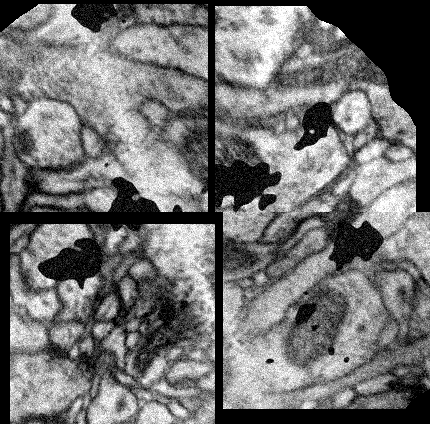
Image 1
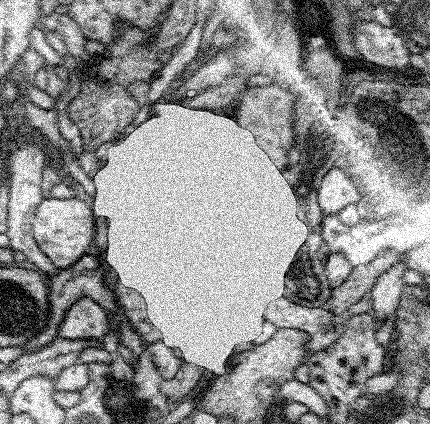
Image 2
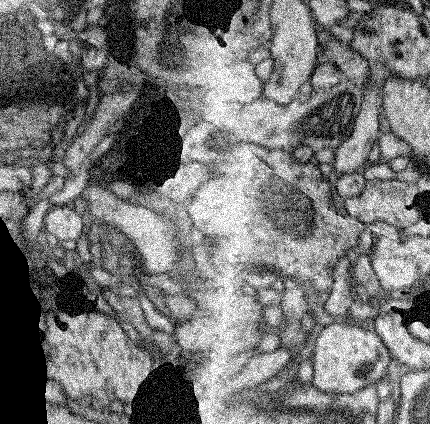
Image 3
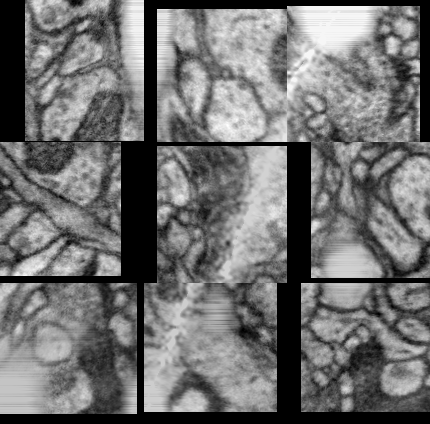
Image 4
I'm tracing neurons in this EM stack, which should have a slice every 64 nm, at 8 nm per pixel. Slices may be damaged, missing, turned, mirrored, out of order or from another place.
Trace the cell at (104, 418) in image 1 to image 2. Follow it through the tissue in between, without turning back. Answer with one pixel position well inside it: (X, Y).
(322, 325)

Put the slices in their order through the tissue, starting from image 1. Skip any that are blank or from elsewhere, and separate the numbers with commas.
1, 4, 2, 3

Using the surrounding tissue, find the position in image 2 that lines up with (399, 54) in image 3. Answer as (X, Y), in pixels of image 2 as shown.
(333, 349)

